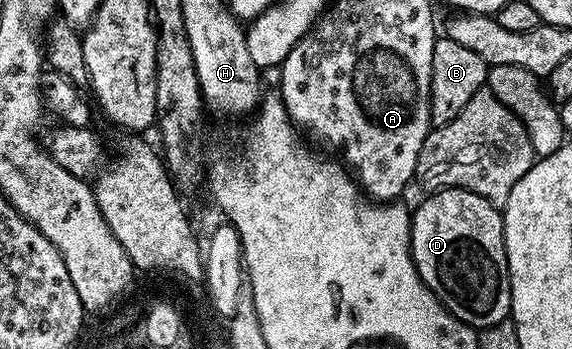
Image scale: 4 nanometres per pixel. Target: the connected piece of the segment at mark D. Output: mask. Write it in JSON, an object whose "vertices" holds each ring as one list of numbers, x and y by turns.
{"vertices":[[437,190,428,193,426,197,427,199,419,207,414,207,411,215,411,255,413,256,413,264,421,276,421,280,439,297,441,304,450,314,457,316,457,320,461,320,466,326,472,327,476,331,482,332,493,324,508,321,511,313,512,288,509,268,507,267,505,236,503,235,503,216,500,207,494,206,492,202,485,200,481,196,477,196,477,192,469,192,468,190]]}

